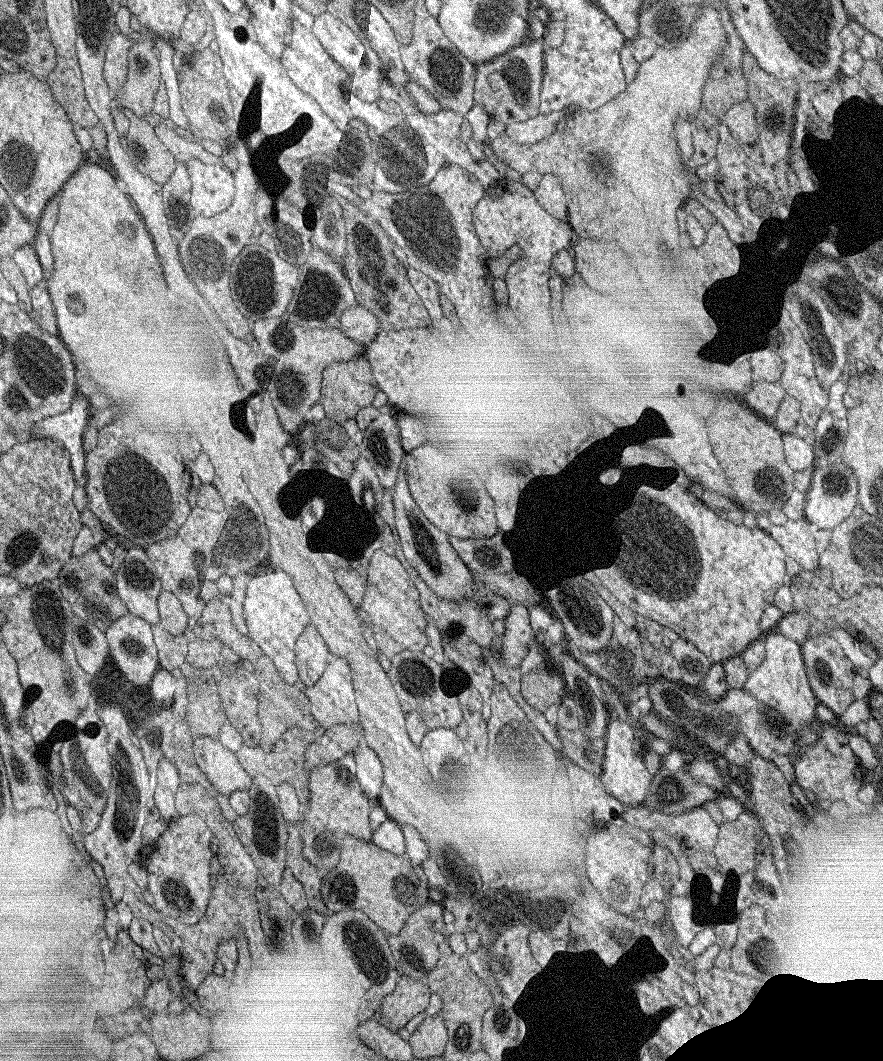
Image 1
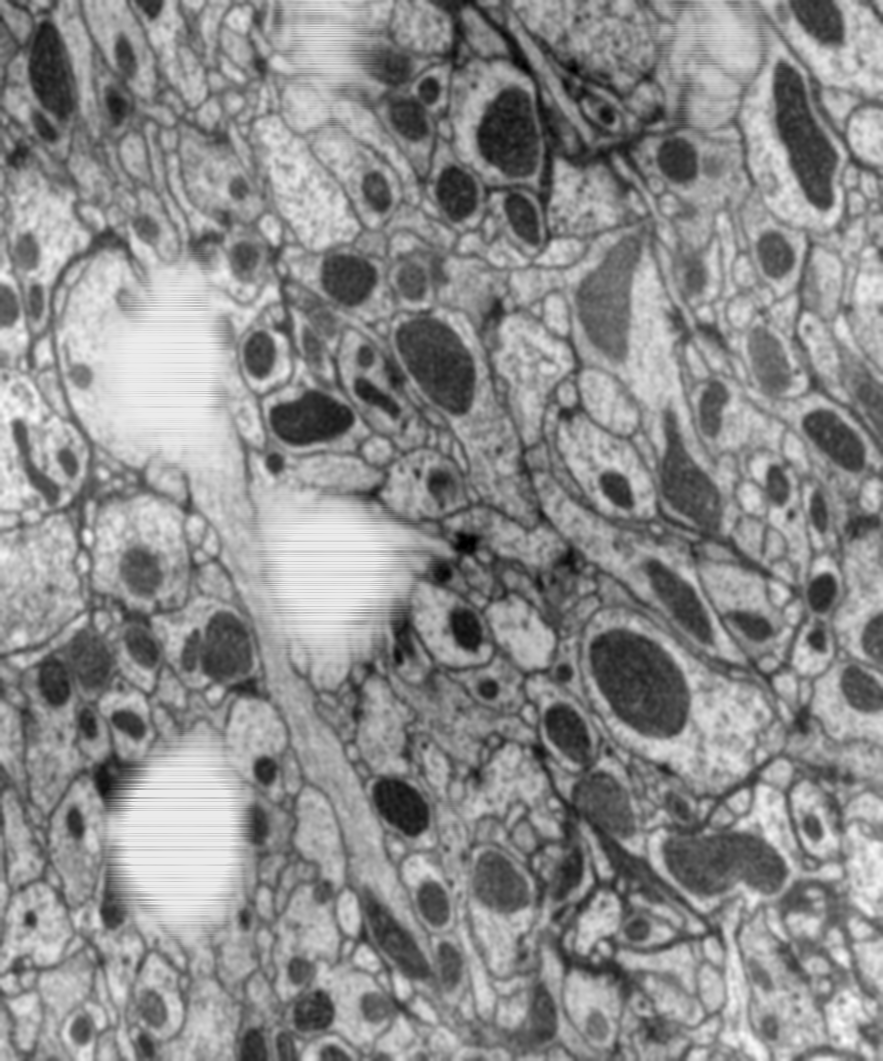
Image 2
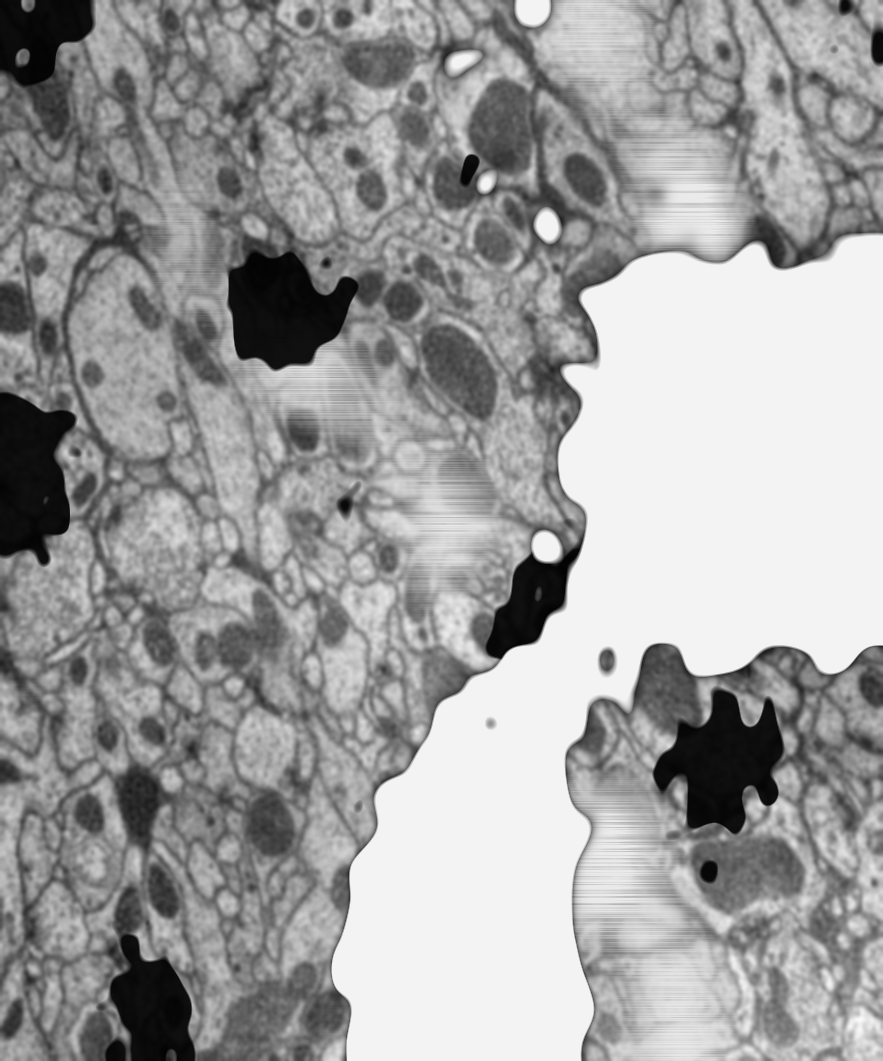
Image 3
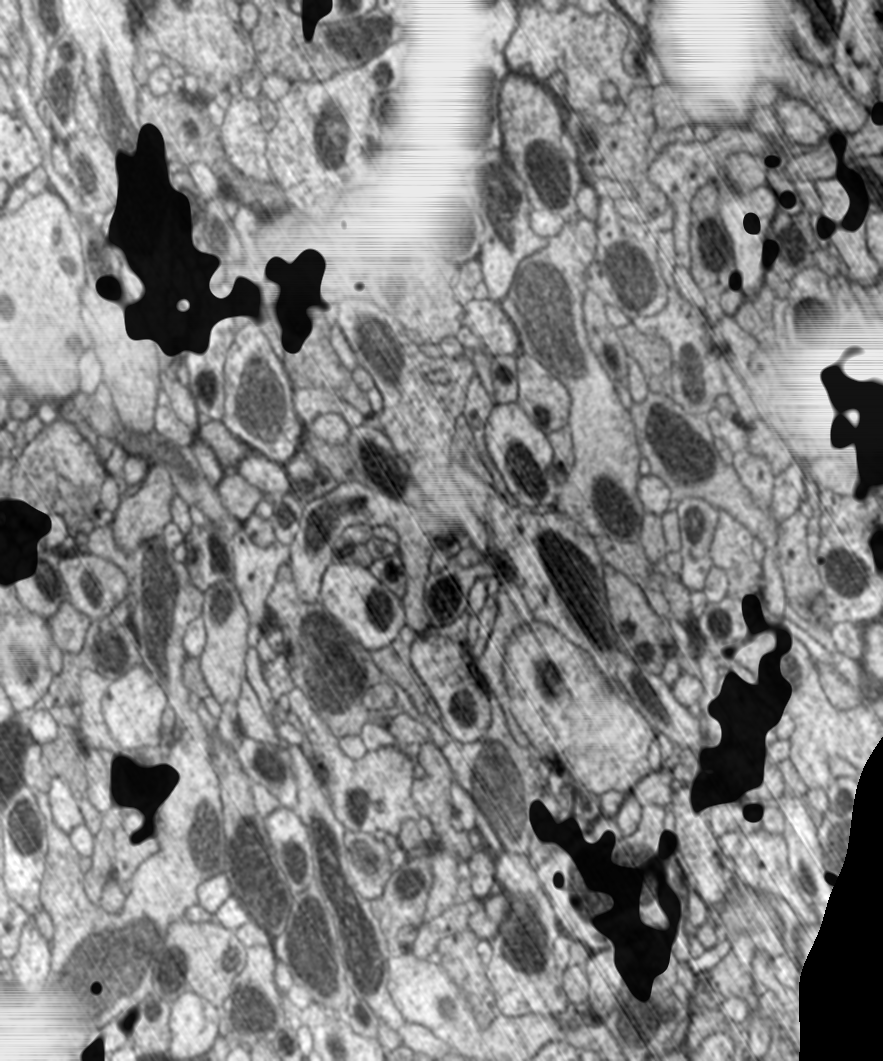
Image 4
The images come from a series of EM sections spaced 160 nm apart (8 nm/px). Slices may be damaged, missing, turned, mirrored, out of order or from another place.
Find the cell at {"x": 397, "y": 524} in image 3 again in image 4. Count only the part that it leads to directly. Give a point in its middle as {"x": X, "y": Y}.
{"x": 267, "y": 476}

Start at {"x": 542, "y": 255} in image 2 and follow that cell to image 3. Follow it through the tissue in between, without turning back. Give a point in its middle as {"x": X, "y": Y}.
{"x": 576, "y": 231}

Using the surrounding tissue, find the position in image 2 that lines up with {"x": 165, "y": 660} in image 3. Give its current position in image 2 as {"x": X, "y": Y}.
{"x": 152, "y": 658}

